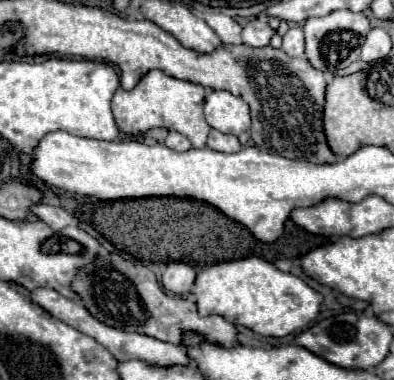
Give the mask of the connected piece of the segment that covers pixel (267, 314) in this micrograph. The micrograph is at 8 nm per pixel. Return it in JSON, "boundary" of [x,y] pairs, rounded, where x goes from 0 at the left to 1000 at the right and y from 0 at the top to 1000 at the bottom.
{"boundary":[[[622,676],[505,708],[495,776],[510,834],[546,824],[673,887],[723,887],[774,866],[805,834],[820,792],[820,776],[794,766],[769,734],[708,713],[662,676]]]}

